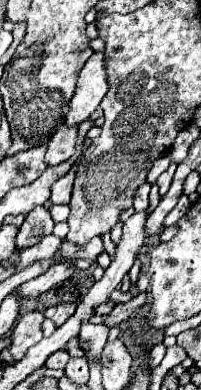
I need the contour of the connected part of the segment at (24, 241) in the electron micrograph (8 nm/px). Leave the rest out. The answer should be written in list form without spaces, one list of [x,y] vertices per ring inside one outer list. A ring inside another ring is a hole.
[[[36,206],[32,212],[26,214],[26,220],[20,226],[20,232],[16,236],[16,246],[20,250],[30,248],[38,244],[42,238],[50,236],[52,228],[54,228],[54,222],[50,218],[50,212],[44,206]]]

